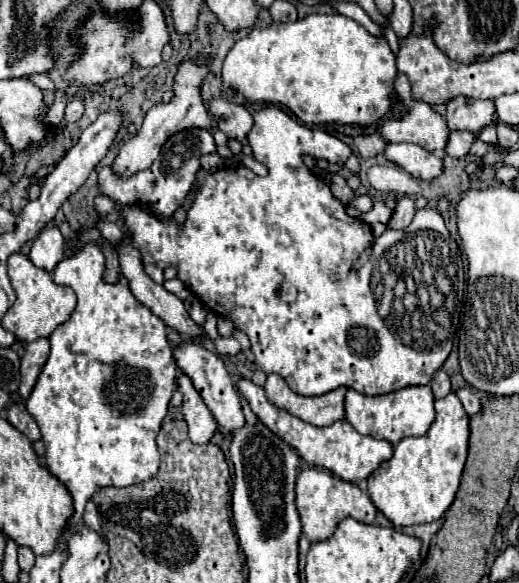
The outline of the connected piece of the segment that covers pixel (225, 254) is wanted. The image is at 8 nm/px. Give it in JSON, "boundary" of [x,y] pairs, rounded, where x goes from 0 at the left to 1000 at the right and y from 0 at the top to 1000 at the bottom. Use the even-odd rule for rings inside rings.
{"boundary":[[[509,184],[489,197],[489,218],[478,242],[489,273],[513,280],[520,297],[513,304],[497,304],[474,286],[439,286],[412,297],[393,297],[385,290],[385,331],[362,358],[355,386],[343,386],[335,376],[308,379],[285,352],[243,352],[231,358],[231,376],[250,400],[254,420],[270,427],[274,451],[297,451],[308,461],[335,455],[343,461],[343,479],[405,533],[443,544],[455,564],[478,575],[493,630],[513,643],[539,643],[574,678],[624,678],[655,660],[678,664],[701,678],[740,678],[786,660],[825,660],[832,643],[867,609],[871,564],[832,557],[832,530],[817,537],[817,523],[809,523],[809,509],[825,503],[809,434],[825,427],[825,441],[832,441],[832,448],[840,448],[840,461],[855,461],[855,468],[886,468],[890,448],[886,427],[855,386],[855,372],[840,358],[817,355],[802,362],[794,389],[782,389],[782,410],[778,396],[763,393],[744,393],[732,407],[721,407],[709,400],[709,386],[674,372],[667,355],[640,334],[626,309],[597,297],[582,276],[586,266],[597,266],[663,283],[678,266],[663,242],[628,225],[578,214],[536,184]],[[709,420],[717,424],[713,444],[682,465],[682,451]],[[782,472],[786,479],[798,479],[813,499],[782,499]],[[547,485],[570,496],[570,513],[559,520],[543,516],[539,506]]]}

